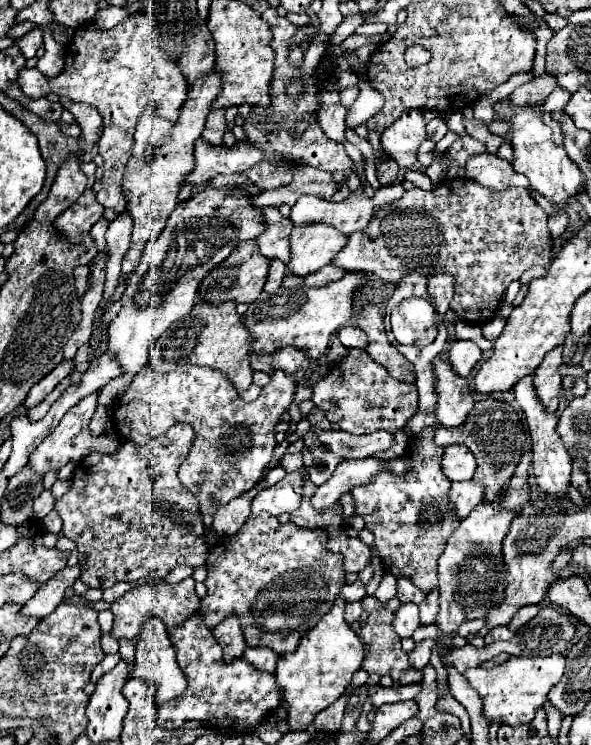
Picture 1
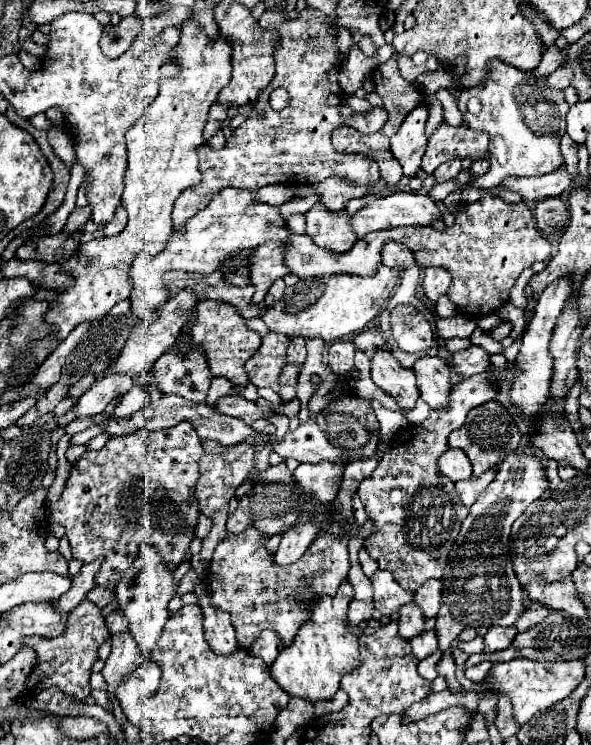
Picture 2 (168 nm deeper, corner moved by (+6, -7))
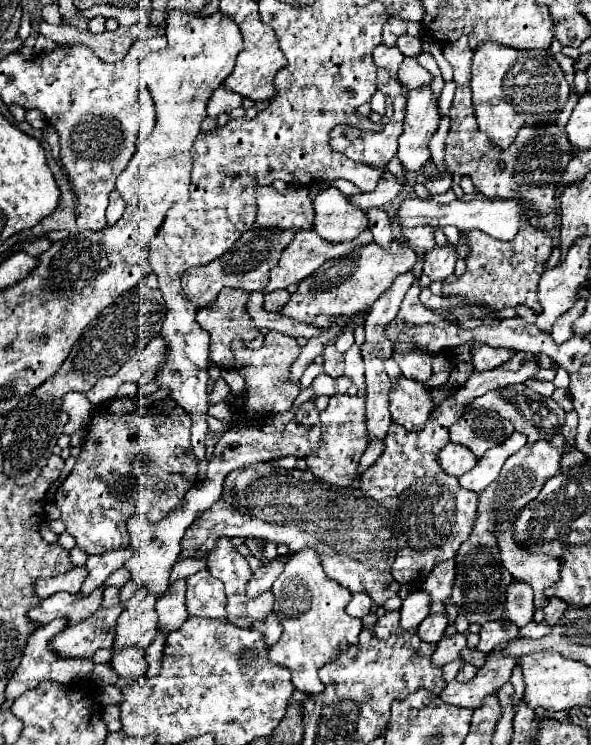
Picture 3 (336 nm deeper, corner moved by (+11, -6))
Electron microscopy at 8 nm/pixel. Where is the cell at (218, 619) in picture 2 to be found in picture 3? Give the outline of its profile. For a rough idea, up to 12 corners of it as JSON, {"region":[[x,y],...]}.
{"region":[[207,571],[187,579],[187,611],[225,617],[225,587]]}

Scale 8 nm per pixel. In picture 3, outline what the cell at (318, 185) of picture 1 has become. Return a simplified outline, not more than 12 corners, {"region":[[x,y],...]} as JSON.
{"region":[[389,171],[371,193],[351,197],[353,205],[369,211],[383,207],[405,191]]}

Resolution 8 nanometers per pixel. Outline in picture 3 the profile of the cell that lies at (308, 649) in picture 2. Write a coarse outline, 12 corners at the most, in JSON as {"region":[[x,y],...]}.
{"region":[[313,549],[275,579],[283,635],[269,659],[297,691],[321,693],[317,671],[341,641],[357,643],[351,591]]}

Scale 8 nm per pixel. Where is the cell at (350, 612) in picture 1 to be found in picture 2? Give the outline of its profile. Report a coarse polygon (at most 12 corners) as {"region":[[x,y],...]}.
{"region":[[352,600],[348,622],[354,626],[372,618],[372,604]]}

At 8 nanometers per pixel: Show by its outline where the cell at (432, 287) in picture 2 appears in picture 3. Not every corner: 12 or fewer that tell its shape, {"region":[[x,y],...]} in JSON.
{"region":[[435,245],[425,253],[423,273],[443,281],[455,269],[453,245]]}

